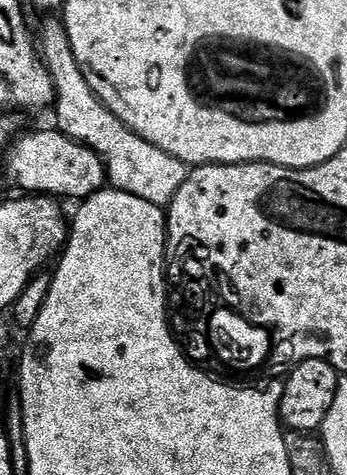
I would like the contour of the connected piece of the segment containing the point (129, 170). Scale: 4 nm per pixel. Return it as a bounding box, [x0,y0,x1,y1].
[38,19,189,206]

